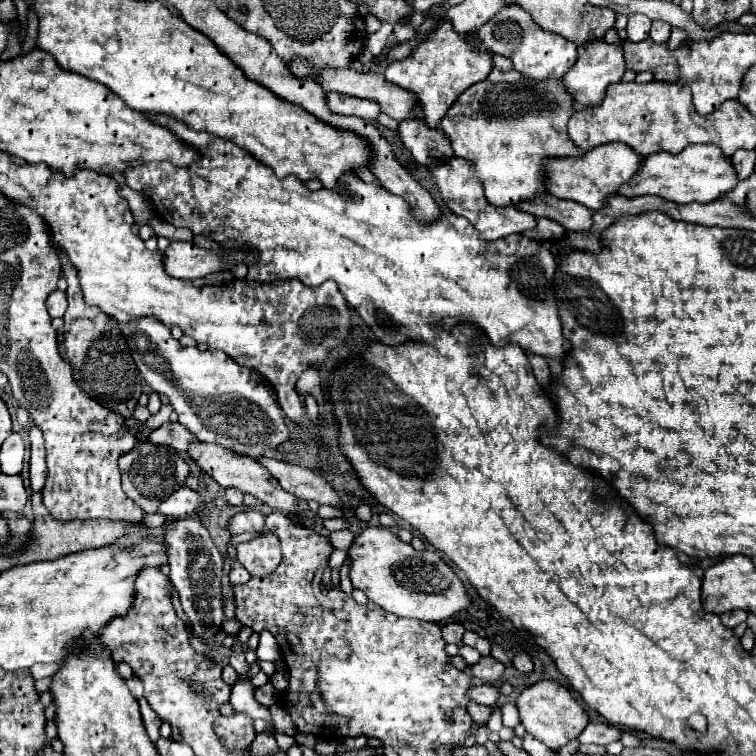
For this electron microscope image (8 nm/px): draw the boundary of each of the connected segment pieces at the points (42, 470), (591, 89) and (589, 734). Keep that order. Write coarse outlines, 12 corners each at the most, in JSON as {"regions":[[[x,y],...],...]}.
{"regions":[[[29,427],[31,489],[41,491],[47,479],[43,433]],[[603,39],[579,47],[563,77],[581,107],[597,107],[619,83],[625,57]],[[589,723],[579,743],[609,745],[621,729],[609,723]]]}

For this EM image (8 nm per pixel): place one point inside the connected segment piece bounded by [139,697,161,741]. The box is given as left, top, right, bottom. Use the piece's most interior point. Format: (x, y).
(152, 722)

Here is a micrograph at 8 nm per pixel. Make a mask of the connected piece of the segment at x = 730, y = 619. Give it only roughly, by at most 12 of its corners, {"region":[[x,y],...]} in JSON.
{"region":[[729,611],[721,617],[725,627],[737,627],[747,619],[745,611]]}

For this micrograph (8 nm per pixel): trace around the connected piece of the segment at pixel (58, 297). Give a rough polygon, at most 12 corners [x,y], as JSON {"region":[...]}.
{"region":[[53,291],[47,297],[51,317],[63,317],[67,309],[67,295]]}

